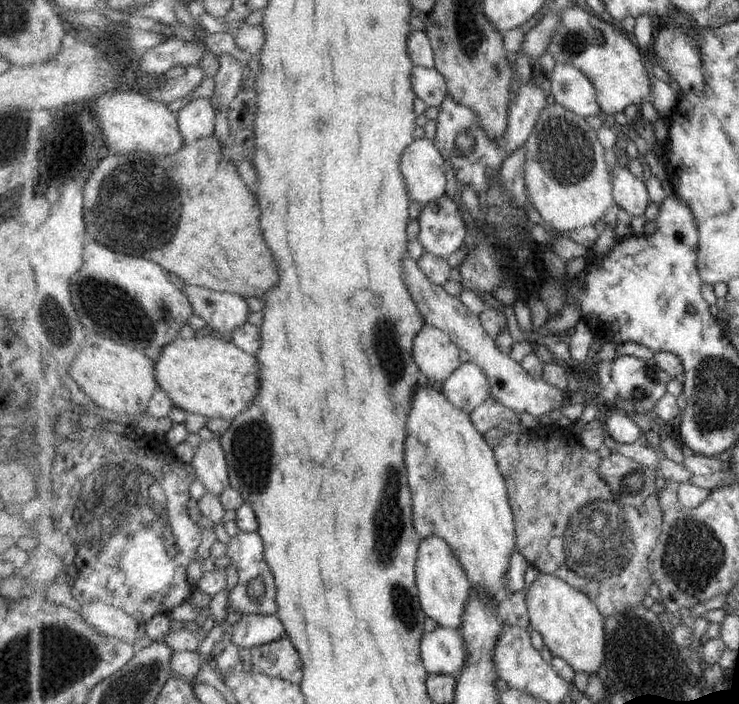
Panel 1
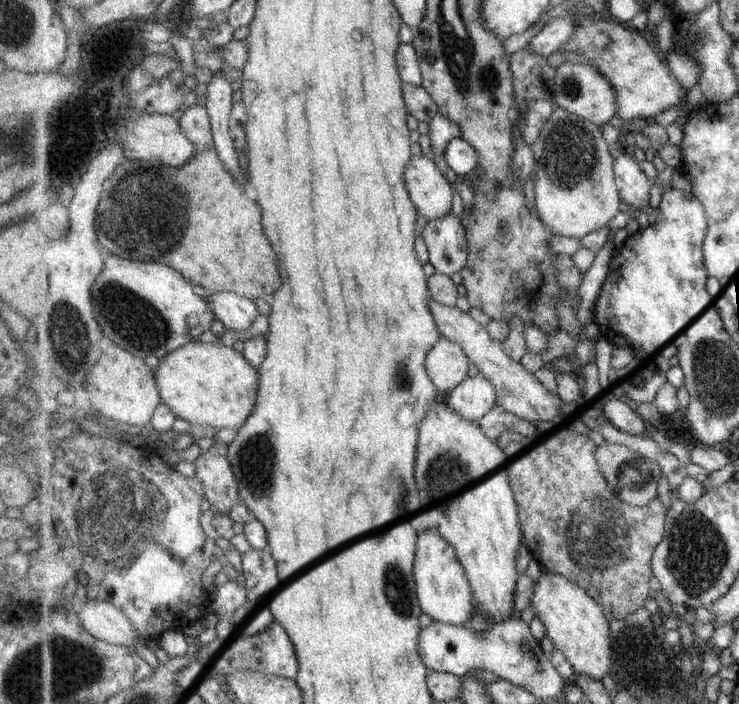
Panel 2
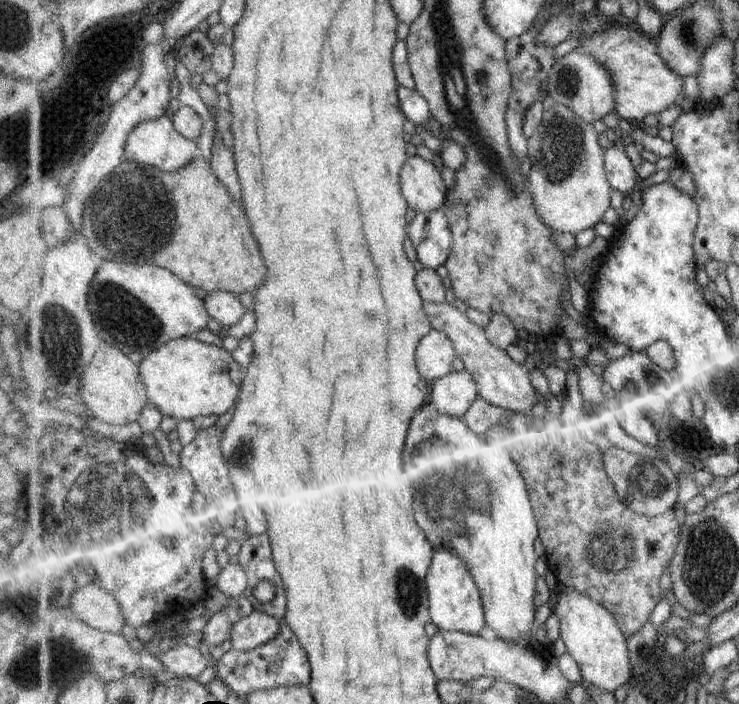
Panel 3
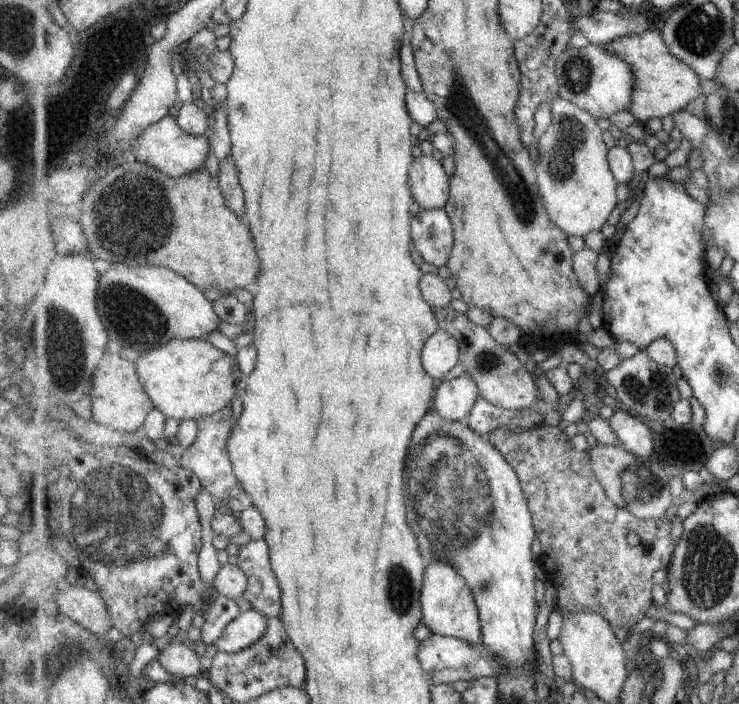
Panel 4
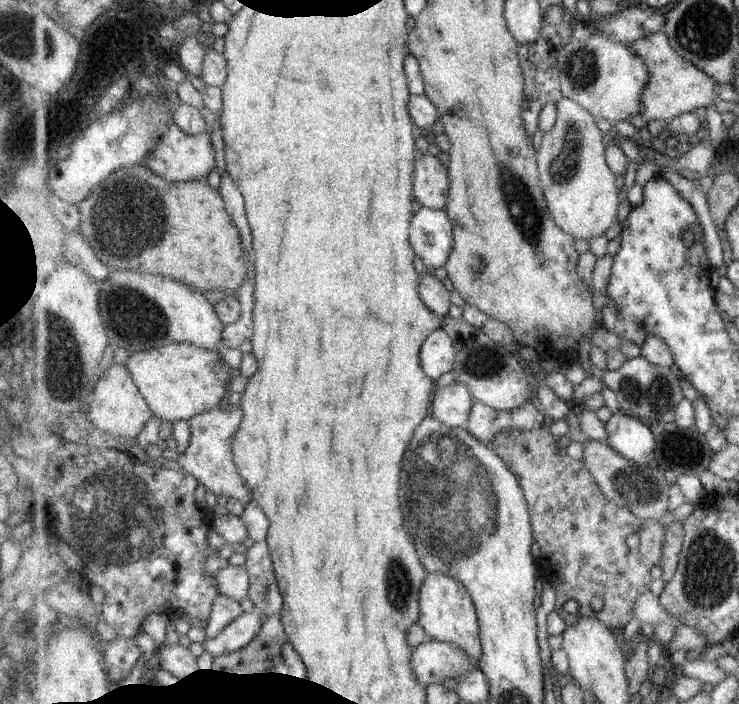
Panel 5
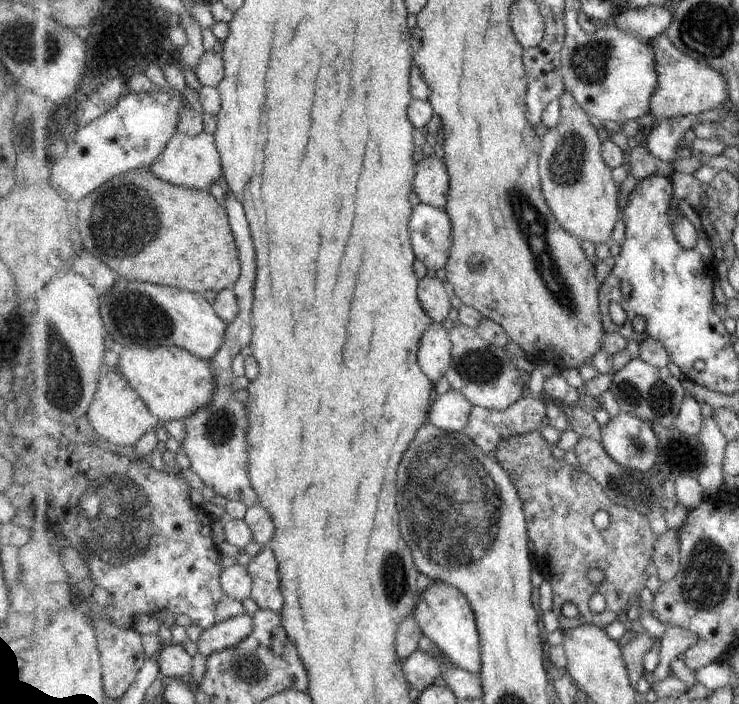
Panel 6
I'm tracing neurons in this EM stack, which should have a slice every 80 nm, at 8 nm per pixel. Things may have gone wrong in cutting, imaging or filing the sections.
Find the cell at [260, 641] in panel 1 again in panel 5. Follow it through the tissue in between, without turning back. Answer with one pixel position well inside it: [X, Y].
[235, 636]

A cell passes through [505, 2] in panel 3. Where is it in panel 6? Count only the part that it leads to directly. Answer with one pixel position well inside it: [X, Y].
[529, 23]

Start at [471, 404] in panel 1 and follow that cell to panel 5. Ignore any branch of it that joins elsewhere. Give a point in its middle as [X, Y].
[453, 403]

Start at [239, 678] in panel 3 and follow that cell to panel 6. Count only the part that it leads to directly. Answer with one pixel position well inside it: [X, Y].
[238, 680]

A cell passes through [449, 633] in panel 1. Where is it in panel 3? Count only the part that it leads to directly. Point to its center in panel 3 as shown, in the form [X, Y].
[457, 657]

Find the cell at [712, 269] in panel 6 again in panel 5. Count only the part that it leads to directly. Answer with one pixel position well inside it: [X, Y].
[662, 286]

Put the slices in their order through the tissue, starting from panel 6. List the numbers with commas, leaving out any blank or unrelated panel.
6, 5, 4, 3, 2, 1

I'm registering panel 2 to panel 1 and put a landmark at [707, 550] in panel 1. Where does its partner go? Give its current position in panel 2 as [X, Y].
[709, 546]

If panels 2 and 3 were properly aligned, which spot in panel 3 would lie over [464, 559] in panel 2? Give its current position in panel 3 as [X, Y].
[476, 566]

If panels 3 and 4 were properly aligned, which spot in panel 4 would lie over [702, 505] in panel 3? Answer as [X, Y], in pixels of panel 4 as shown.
[697, 507]

